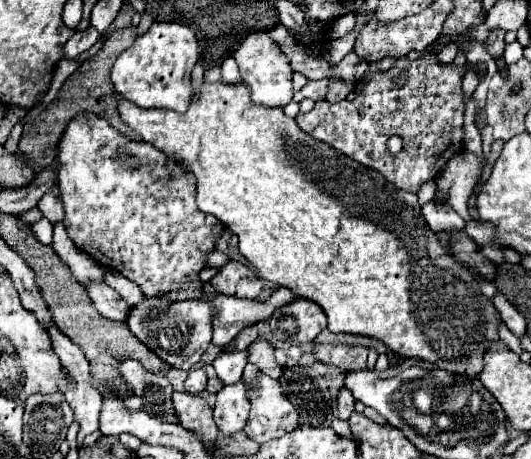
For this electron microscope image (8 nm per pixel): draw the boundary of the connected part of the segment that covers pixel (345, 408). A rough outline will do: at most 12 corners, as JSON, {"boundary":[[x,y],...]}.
{"boundary":[[340,389],[338,417],[348,420],[354,411],[354,397]]}

